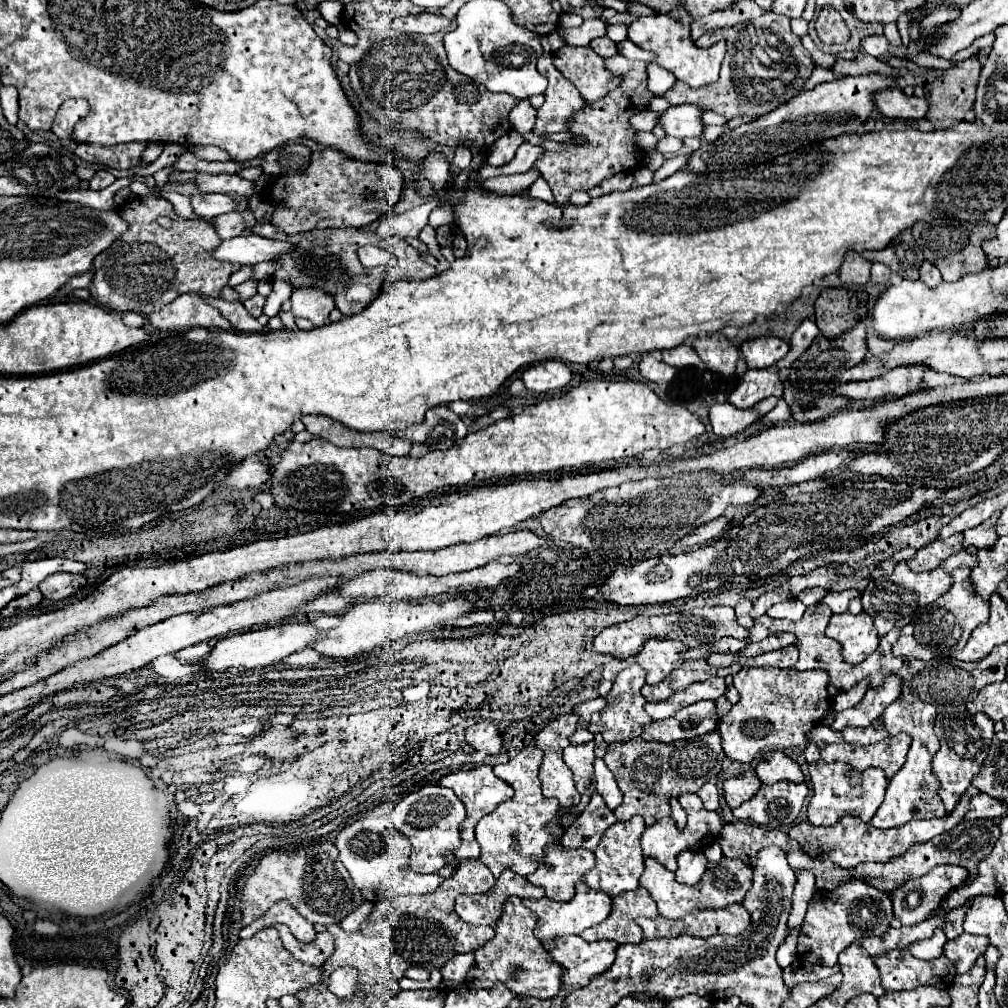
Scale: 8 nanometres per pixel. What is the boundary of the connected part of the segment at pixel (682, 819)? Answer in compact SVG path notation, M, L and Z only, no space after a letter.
M678 799L670 801L670 807L672 807L672 819L676 821L678 829L684 829L684 827L686 827L686 811L680 807Z

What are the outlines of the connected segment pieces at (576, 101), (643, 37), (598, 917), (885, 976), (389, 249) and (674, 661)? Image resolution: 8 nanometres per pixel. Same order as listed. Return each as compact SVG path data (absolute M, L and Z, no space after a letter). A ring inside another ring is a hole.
M544 53L538 59L538 71L547 78L548 89L544 93L544 105L538 109L538 115L536 115L534 133L536 135L542 135L542 133L552 135L552 133L566 131L568 117L576 111L580 111L584 105L582 95L554 67L550 53Z
M666 15L638 17L628 27L628 39L632 43L636 43L638 47L656 53L658 55L656 63L660 67L672 71L678 81L684 81L690 87L718 81L718 71L720 71L720 63L722 63L724 53L726 53L726 43L718 41L718 43L710 45L708 49L696 47L692 37L690 37L690 21L674 21L672 17L666 17Z
M578 881L576 895L566 903L556 903L556 901L548 899L548 897L542 897L542 899L524 899L524 905L538 915L534 935L540 941L542 939L554 939L558 935L580 935L584 929L602 923L612 911L612 899L602 891L590 889L584 881Z
M908 949L878 955L874 957L874 965L886 991L910 991L920 985L948 989L956 975L954 963L946 955L924 961L916 959Z
M258 223L252 231L256 235L290 241L294 245L294 251L278 257L274 279L290 281L294 287L326 289L330 295L334 295L336 307L342 311L342 315L354 315L370 305L385 282L426 280L436 274L436 268L423 262L420 253L404 239L394 236L380 239L378 233L366 229L320 229L286 235L272 223ZM320 251L330 253L320 255Z
M650 639L636 655L636 663L646 669L646 683L656 685L662 679L666 679L680 663L680 653L686 647L680 641L668 641L668 639Z

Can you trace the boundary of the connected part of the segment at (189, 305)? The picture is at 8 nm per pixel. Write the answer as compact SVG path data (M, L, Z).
M196 293L178 295L162 311L150 315L150 323L162 331L182 331L192 327L230 329L230 323L220 315L220 311L210 307Z

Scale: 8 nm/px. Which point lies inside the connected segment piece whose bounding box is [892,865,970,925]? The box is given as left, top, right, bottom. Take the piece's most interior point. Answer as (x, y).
(914, 901)

